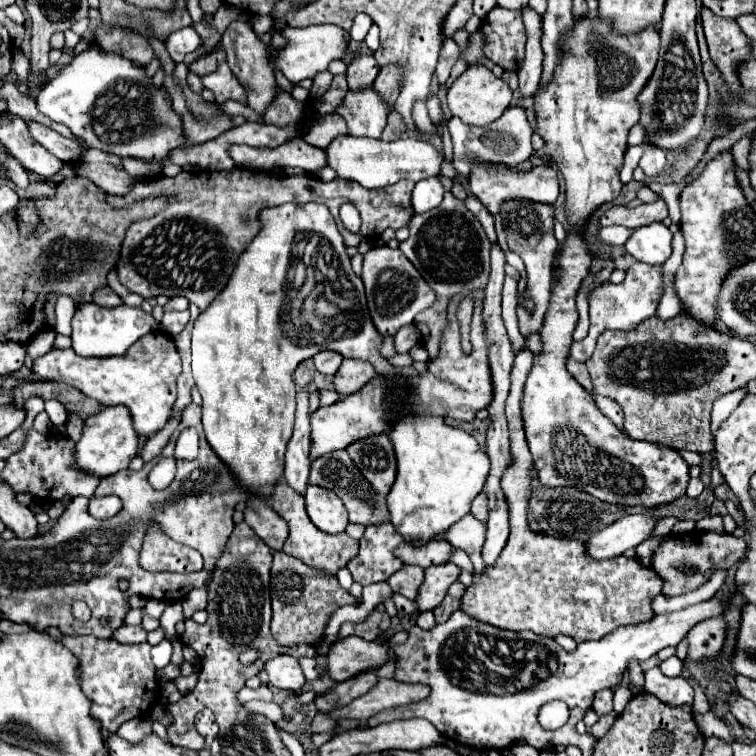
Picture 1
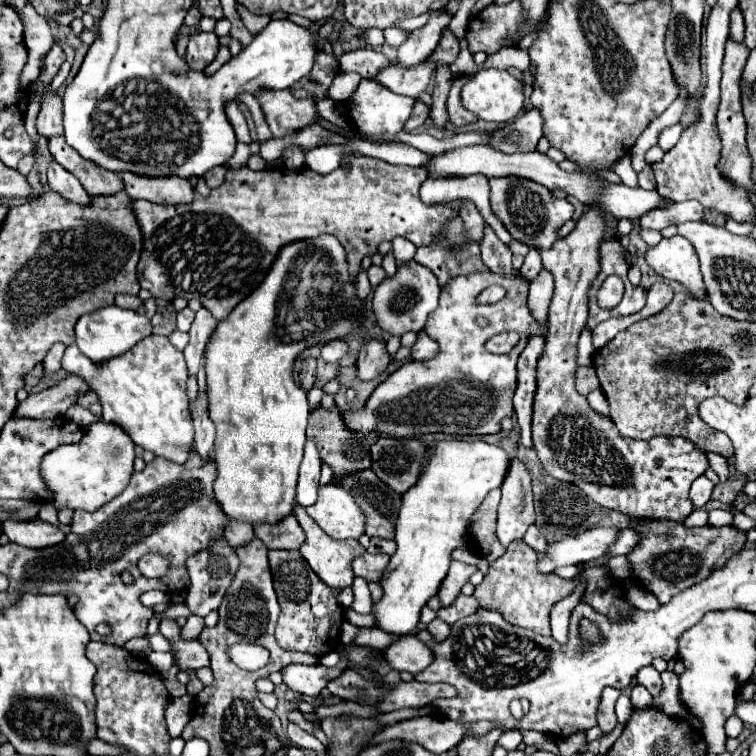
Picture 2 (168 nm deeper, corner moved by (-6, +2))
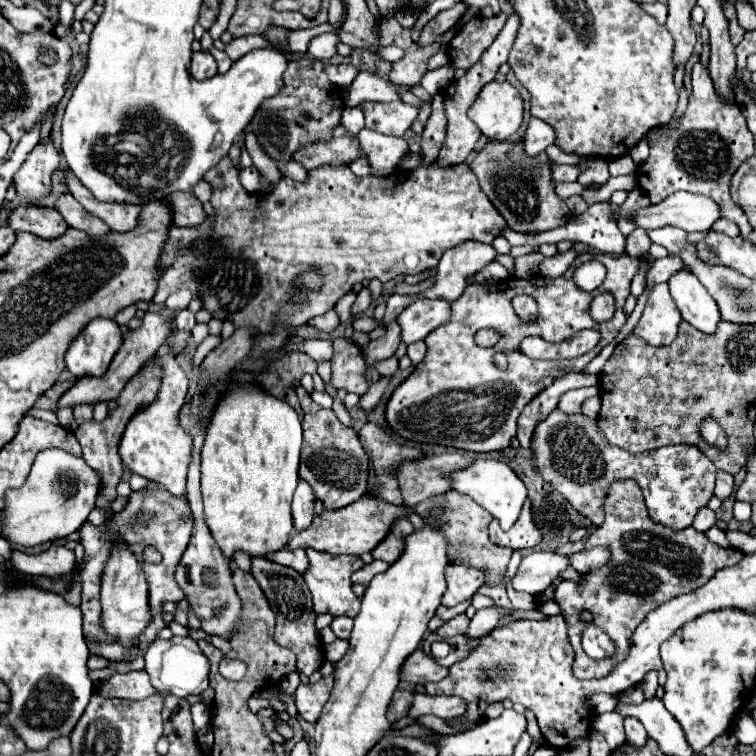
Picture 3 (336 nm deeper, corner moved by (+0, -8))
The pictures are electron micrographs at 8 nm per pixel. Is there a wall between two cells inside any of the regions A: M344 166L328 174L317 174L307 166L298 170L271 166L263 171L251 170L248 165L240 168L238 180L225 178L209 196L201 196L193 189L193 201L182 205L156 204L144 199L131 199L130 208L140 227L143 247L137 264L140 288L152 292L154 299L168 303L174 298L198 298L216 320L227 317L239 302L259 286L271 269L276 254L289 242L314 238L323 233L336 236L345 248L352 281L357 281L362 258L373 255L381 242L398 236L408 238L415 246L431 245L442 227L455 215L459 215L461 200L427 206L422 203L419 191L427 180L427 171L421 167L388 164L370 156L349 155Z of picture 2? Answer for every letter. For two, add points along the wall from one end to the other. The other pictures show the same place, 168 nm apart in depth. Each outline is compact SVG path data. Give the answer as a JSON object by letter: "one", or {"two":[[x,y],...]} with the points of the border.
{"A":"one"}

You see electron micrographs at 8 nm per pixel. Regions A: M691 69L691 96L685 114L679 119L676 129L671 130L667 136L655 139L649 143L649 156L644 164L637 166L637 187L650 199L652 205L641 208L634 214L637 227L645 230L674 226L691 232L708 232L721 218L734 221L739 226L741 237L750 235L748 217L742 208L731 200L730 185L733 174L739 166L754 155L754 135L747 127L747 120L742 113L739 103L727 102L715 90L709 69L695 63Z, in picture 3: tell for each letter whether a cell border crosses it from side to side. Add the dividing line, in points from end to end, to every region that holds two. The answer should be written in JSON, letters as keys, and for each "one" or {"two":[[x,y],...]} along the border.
{"A":{"two":[[652,205],[662,201],[668,195],[678,190],[702,193],[714,200],[722,217]]}}

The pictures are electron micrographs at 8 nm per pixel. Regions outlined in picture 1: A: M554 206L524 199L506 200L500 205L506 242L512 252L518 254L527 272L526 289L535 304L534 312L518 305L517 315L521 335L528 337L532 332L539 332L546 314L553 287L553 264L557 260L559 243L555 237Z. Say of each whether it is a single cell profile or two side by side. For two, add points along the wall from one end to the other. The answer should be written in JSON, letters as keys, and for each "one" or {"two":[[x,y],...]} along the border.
{"A":"one"}

